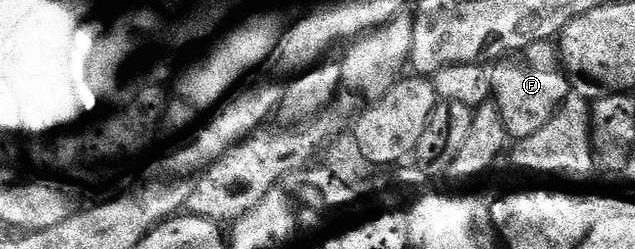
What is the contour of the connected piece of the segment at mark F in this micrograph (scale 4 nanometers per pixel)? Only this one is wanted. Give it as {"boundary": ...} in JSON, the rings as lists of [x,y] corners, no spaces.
{"boundary":[[[534,44],[515,58],[505,58],[491,69],[491,99],[495,101],[504,131],[513,141],[522,141],[546,126],[570,95],[570,77],[560,62],[557,45]]]}

